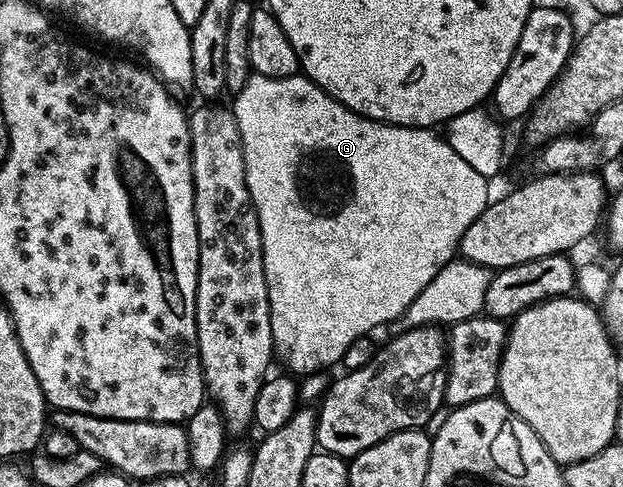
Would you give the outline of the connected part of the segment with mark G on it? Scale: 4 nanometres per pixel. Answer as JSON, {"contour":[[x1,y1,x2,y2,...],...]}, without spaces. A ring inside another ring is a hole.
{"contour":[[256,74,239,90,231,101,233,117,239,126,239,138,243,142,243,162,247,170,247,190,251,190,251,202,257,207,259,230,263,238,263,266,267,278,267,294,271,310,271,334,273,351,278,361,286,364,290,373,298,377,321,372,324,368,340,365,343,354,355,338,367,336,384,329,387,322,399,318,415,302,415,297,439,274,439,270,458,255,463,234,467,226,483,214,491,202,490,181,474,168,446,142,444,135,432,128,408,128,398,124,385,124,382,120,372,120,355,114,347,106,340,104,331,94,327,94,304,74,287,78,267,78]]}

